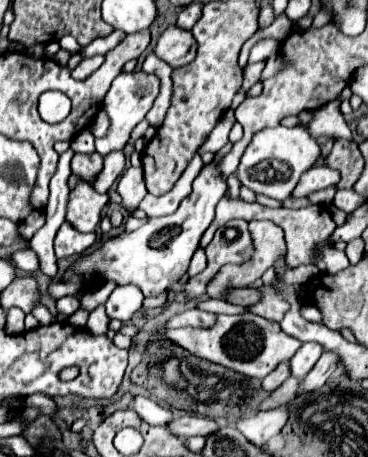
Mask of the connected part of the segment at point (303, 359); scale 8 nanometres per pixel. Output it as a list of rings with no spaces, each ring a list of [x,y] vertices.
[[[314,342],[302,344],[302,348],[290,360],[290,364],[292,364],[292,376],[304,378],[314,368],[314,364],[322,356],[322,352],[324,352],[324,348],[320,344],[314,344]]]

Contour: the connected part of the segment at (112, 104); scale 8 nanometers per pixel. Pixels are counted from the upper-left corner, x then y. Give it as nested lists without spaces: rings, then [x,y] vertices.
[[[143,71],[130,73],[121,73],[114,82],[112,88],[108,90],[106,98],[104,98],[104,110],[110,116],[110,132],[104,138],[96,140],[96,150],[106,156],[112,150],[122,150],[130,138],[132,128],[144,120],[146,112],[150,110],[150,104],[154,104],[154,96],[158,96],[158,88],[160,88],[160,80],[154,74],[146,74]]]

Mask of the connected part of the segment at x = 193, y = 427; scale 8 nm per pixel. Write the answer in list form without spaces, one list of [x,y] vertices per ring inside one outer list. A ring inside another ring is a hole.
[[[180,416],[180,418],[174,418],[166,430],[180,436],[180,438],[186,438],[186,436],[208,436],[210,432],[218,430],[218,422],[212,420],[212,418],[198,418],[198,416]]]

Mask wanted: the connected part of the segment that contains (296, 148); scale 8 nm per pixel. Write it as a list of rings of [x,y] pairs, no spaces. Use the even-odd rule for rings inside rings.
[[[302,112],[298,114],[300,124],[286,128],[286,126],[278,126],[278,128],[264,128],[262,132],[256,132],[250,140],[250,144],[246,146],[240,164],[238,164],[238,180],[248,186],[254,192],[264,192],[276,200],[284,200],[290,196],[290,192],[294,190],[294,186],[300,180],[300,174],[308,168],[314,166],[314,162],[320,156],[320,148],[316,144],[316,140],[310,136],[308,132],[308,124],[312,120],[312,112]],[[272,160],[280,160],[286,164],[284,172],[276,172],[272,168]]]

